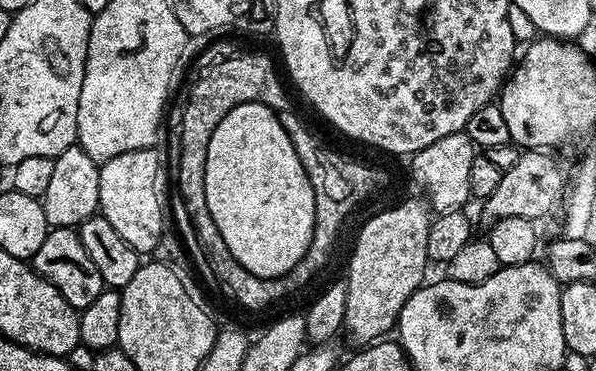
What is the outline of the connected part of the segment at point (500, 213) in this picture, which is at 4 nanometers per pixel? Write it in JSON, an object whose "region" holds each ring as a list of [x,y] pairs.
{"region":[[[525,148],[520,151],[515,164],[503,171],[494,194],[484,199],[482,206],[485,207],[481,214],[486,218],[486,223],[492,224],[511,216],[538,220],[547,217],[556,206],[558,209],[567,190],[567,178],[565,182],[565,170],[553,154],[556,153],[545,148]]]}

